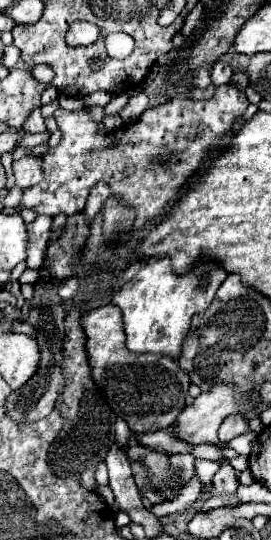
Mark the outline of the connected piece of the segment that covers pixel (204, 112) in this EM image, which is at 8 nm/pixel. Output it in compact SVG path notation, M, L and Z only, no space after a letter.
M225 83L225 85L219 85L219 87L215 87L215 95L211 97L211 99L207 99L207 101L191 101L191 99L187 99L187 97L177 97L177 99L171 99L171 101L167 101L167 103L163 103L163 105L159 105L159 107L153 107L153 109L147 109L137 121L133 121L133 123L127 123L127 125L123 125L123 129L117 129L117 131L113 131L113 133L105 133L101 127L99 127L99 123L97 121L93 121L91 119L91 115L87 113L87 109L79 109L79 111L67 111L67 109L63 109L63 107L59 107L53 115L57 117L57 127L61 129L61 143L55 147L55 149L49 149L43 157L41 157L41 169L43 169L43 181L39 183L39 185L35 185L35 187L31 187L31 189L25 189L23 191L23 197L20 204L16 207L18 212L20 212L24 208L33 209L35 213L43 213L43 215L49 215L49 217L55 217L55 215L75 215L75 213L81 213L83 211L83 207L85 207L85 203L87 203L87 197L89 197L89 193L91 193L91 189L99 183L99 181L105 181L107 185L109 185L109 189L111 189L111 195L113 197L117 197L125 207L129 207L133 213L135 213L135 223L133 223L133 227L135 229L143 229L143 227L147 227L149 223L153 223L153 221L157 221L161 215L165 215L167 211L169 211L169 207L173 207L175 203L177 203L177 199L181 197L181 193L183 193L183 189L185 189L185 185L189 183L189 179L199 171L199 165L207 165L207 161L211 161L211 143L221 143L221 139L229 133L229 129L231 129L231 125L233 125L233 119L235 117L239 117L239 115L243 115L245 113L245 109L247 109L247 105L249 105L249 101L247 101L247 97L245 97L245 93L241 91L241 89L237 89L235 85L231 85L231 83Z

